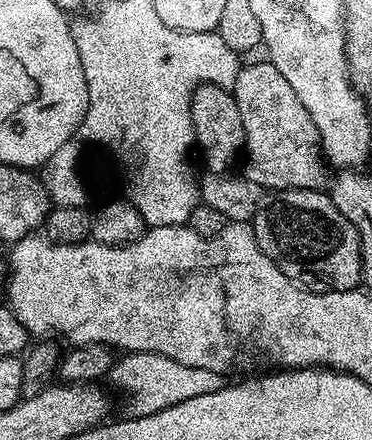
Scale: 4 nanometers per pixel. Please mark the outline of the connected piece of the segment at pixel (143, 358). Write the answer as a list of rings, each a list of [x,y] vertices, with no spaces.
[[[137,352],[123,353],[115,361],[108,375],[109,381],[116,389],[130,393],[130,406],[134,409],[131,411],[136,418],[172,408],[172,404],[184,404],[184,400],[192,400],[192,396],[208,396],[208,392],[216,392],[224,385],[223,375],[216,372],[208,372],[204,368],[188,368],[188,364],[180,364],[168,356]]]

